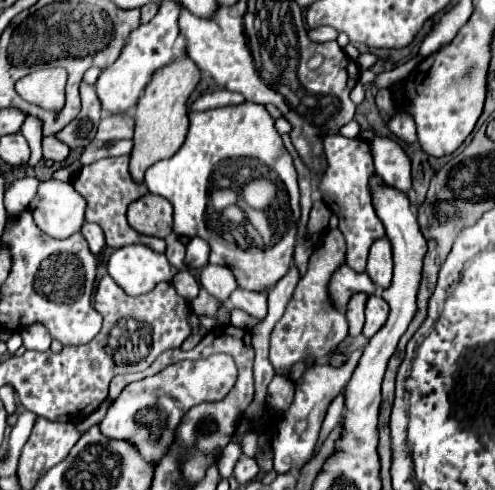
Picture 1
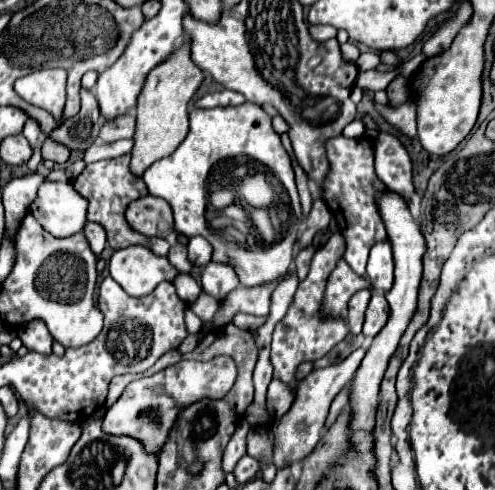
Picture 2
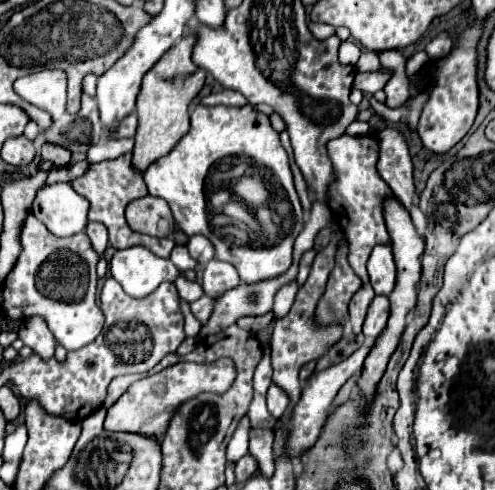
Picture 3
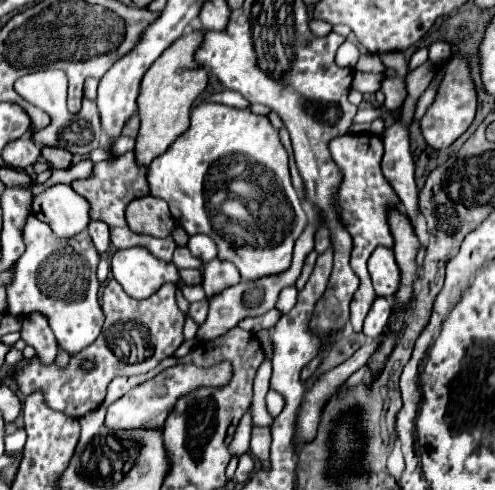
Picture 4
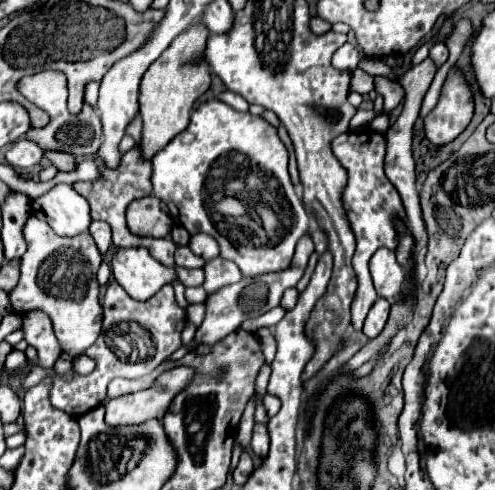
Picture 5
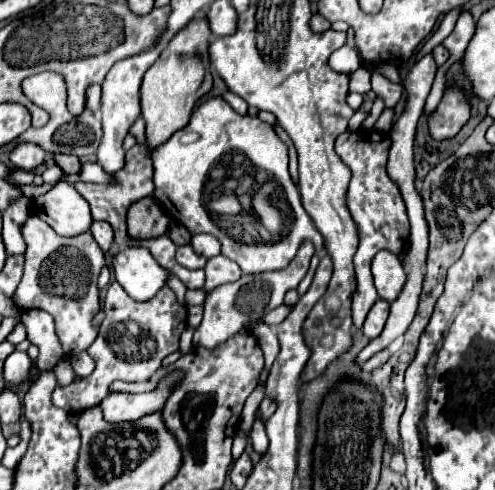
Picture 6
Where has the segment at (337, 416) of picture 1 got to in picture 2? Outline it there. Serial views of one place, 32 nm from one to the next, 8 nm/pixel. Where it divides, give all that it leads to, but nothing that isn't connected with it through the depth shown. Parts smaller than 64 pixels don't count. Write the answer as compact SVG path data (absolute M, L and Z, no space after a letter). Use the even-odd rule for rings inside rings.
M350 384L344 387L333 400L324 425L326 431L336 420L340 412L348 405L350 396Z

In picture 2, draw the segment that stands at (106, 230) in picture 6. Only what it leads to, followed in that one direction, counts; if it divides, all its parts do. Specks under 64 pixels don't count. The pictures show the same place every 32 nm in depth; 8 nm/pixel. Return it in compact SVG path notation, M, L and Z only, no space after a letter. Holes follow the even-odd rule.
M88 222L88 224L84 226L84 234L86 234L88 242L90 242L92 252L94 252L96 256L100 256L102 250L106 248L106 230L104 230L100 224L96 224L96 222Z

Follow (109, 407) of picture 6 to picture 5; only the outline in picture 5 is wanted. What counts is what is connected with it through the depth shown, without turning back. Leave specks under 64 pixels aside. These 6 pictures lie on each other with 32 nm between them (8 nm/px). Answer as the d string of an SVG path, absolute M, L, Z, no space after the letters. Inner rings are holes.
M180 366L168 370L168 382L156 380L148 390L106 400L102 404L106 410L106 422L112 426L120 426L120 424L140 424L140 420L148 420L152 416L162 420L164 408L168 408L172 396L180 392L180 388L188 384L188 380L192 380L192 370Z

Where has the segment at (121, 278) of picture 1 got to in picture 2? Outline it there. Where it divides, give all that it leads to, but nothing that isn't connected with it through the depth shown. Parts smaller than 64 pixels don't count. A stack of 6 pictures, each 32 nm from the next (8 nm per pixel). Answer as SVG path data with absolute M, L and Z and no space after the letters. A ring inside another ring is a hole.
M144 246L116 250L108 262L108 272L124 288L124 292L134 298L142 298L160 282L172 282L178 276L178 270L172 268L168 258L156 256Z

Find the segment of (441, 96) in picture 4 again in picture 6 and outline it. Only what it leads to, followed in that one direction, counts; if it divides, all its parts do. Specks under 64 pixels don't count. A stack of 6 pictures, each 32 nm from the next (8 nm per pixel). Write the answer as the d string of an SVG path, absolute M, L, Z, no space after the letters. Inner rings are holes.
M446 90L442 102L430 116L430 134L436 140L452 138L470 118L470 106L466 104L460 90Z

